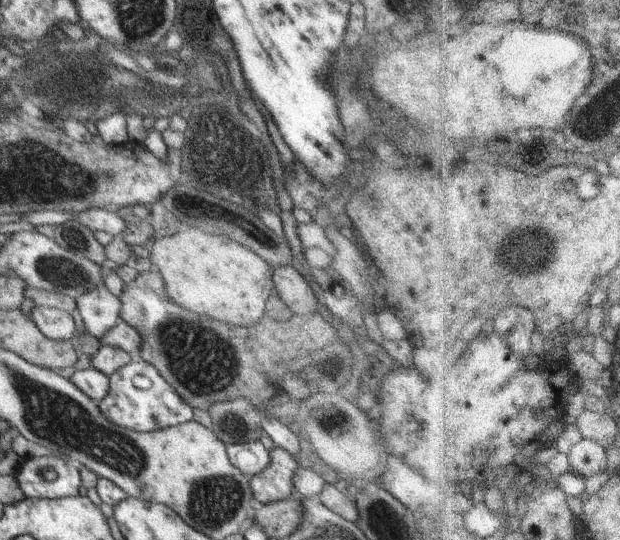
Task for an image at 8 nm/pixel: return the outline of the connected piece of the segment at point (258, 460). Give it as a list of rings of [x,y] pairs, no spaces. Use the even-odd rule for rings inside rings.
[[[243,438],[235,442],[226,442],[225,446],[230,462],[247,476],[259,473],[271,461],[268,450],[259,440],[248,441]]]

